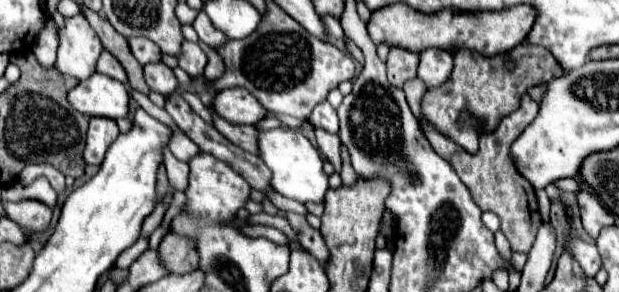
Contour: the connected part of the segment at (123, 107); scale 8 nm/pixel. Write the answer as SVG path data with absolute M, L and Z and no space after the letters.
M91 74L69 92L71 106L87 116L125 118L129 114L129 92L119 80L105 74Z

